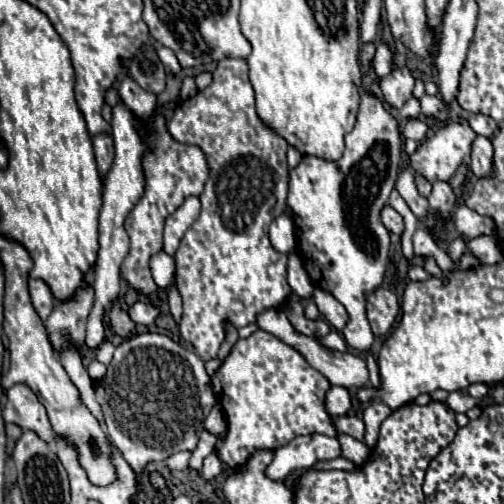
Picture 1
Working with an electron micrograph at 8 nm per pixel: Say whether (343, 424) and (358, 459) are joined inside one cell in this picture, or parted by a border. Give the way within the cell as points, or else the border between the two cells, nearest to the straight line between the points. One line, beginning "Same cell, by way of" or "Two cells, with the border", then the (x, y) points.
Two cells, with the border (339, 434), (350, 435), (350, 437), (353, 437), (354, 439), (357, 439), (358, 441), (365, 443)

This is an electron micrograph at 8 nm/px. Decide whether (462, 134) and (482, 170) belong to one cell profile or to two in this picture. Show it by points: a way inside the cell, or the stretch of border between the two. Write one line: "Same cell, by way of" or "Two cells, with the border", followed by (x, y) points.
Two cells, with the border (468, 166), (471, 161), (471, 146), (474, 142), (474, 139), (477, 136)

